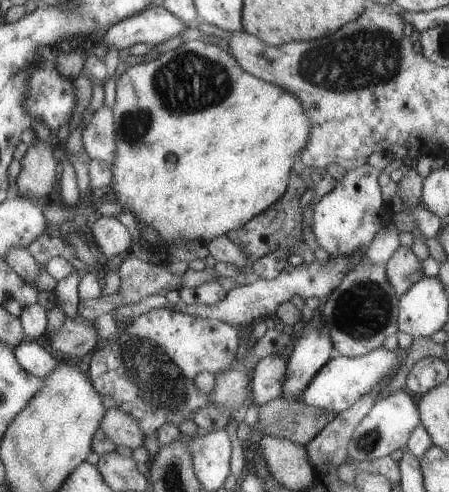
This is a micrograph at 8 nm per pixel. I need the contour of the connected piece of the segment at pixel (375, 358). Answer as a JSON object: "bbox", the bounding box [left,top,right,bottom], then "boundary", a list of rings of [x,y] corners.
{"bbox":[299,347,401,411],"boundary":[[[382,347],[371,352],[371,354],[359,357],[347,357],[338,354],[323,368],[322,372],[315,376],[315,380],[303,392],[303,396],[299,398],[299,401],[303,404],[336,411],[352,408],[357,404],[359,398],[363,398],[363,394],[369,394],[387,374],[393,374],[393,368],[399,366],[400,350],[401,348],[387,350],[387,348]]]}

